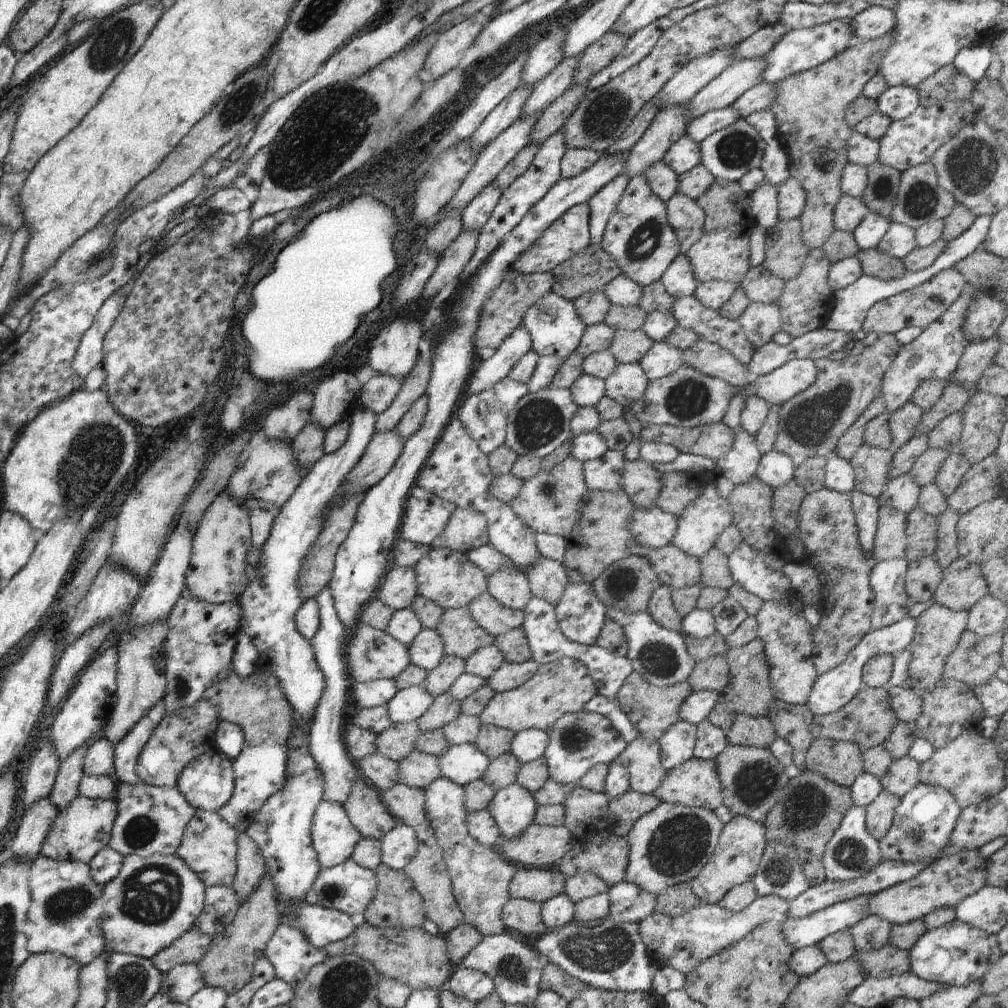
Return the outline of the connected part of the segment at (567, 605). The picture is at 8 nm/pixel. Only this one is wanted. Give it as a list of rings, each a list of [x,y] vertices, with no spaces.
[[[569,582],[555,606],[562,634],[581,645],[596,645],[607,619],[605,607],[591,583]]]

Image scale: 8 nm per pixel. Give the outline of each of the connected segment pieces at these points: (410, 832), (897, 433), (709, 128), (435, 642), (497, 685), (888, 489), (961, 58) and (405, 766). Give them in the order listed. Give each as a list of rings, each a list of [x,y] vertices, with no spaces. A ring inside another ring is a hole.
[[[398,823],[381,840],[381,862],[388,868],[403,869],[417,856],[418,839],[414,829]]]
[[[914,401],[906,402],[890,415],[889,429],[893,436],[894,448],[900,448],[912,437],[915,437],[915,428],[920,422],[923,410],[916,406]]]
[[[731,106],[711,110],[693,118],[686,127],[685,134],[700,145],[707,136],[730,126],[738,119],[740,119],[739,114]]]
[[[422,629],[408,646],[410,662],[418,668],[435,669],[444,654],[444,643],[436,629]]]
[[[533,658],[521,663],[509,663],[504,661],[486,684],[495,692],[501,693],[514,690],[528,682],[539,669],[539,662]]]
[[[909,473],[888,480],[884,492],[876,499],[880,507],[893,508],[901,513],[908,514],[917,507],[919,487],[910,480]]]
[[[969,44],[960,49],[955,56],[953,65],[970,80],[977,83],[986,76],[990,63],[996,58],[986,45]]]
[[[415,749],[398,763],[399,782],[425,790],[434,780],[441,777],[438,763],[437,756],[424,754]]]

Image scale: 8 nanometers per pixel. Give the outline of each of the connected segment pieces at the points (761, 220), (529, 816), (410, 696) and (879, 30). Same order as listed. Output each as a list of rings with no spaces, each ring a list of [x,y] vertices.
[[[764,182],[754,192],[750,193],[752,199],[752,214],[758,226],[770,230],[779,220],[777,187]]]
[[[514,783],[495,791],[487,809],[502,838],[511,839],[534,823],[537,806],[533,793]]]
[[[422,686],[406,687],[387,702],[388,716],[394,725],[415,721],[428,710],[434,699]]]
[[[874,5],[845,21],[853,26],[857,40],[874,40],[894,30],[897,25],[894,7],[887,9]]]

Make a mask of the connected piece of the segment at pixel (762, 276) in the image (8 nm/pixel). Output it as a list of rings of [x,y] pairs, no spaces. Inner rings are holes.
[[[763,264],[750,267],[740,286],[751,302],[775,303],[783,293],[785,281],[774,276]]]

